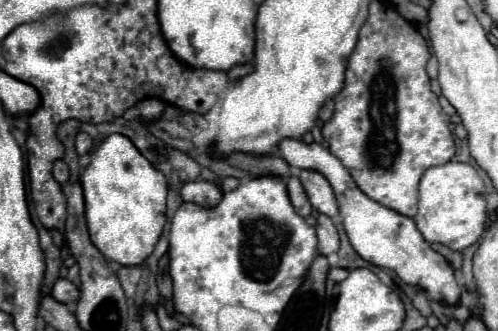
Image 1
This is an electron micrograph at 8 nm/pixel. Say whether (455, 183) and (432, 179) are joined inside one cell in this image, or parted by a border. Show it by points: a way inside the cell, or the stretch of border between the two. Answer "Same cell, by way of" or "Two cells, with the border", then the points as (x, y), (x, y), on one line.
Same cell, by way of (443, 181)

